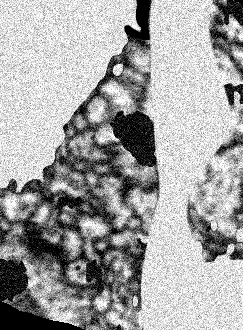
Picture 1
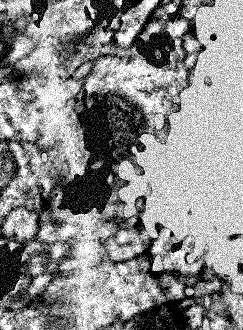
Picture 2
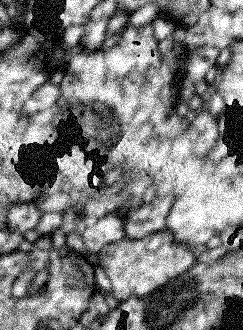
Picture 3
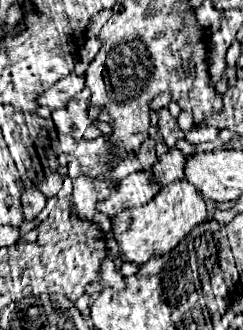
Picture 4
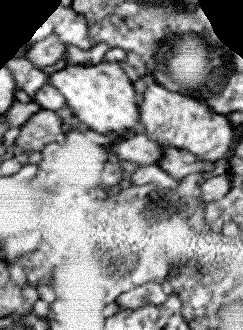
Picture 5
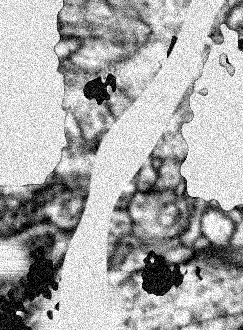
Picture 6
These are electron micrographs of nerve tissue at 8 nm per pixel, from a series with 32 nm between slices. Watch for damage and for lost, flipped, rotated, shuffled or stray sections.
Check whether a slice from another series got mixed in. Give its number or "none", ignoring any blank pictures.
6

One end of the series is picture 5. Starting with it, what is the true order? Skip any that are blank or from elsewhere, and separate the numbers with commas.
5, 4, 1, 3, 2

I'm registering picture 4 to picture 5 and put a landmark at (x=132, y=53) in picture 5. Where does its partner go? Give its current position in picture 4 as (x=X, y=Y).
(x=232, y=217)

